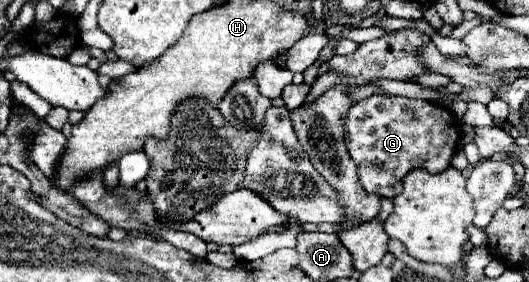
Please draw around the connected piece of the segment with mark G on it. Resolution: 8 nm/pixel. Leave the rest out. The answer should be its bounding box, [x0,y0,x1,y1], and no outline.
[343,96,459,198]

